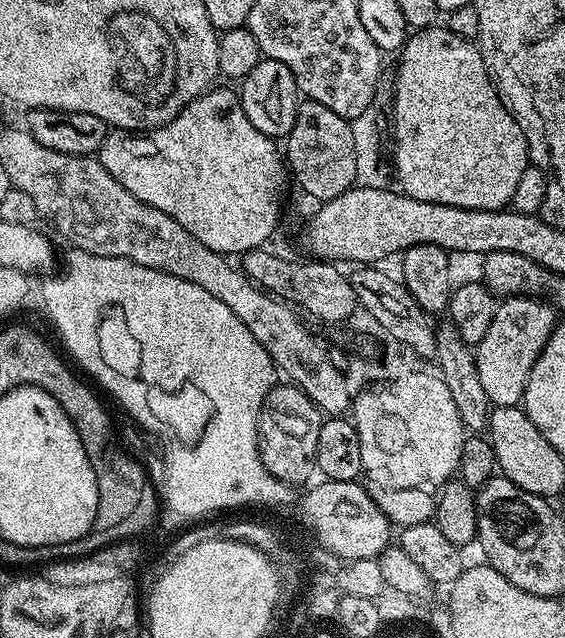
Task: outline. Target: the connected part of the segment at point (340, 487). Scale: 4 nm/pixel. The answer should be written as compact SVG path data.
M321 481L318 487L310 486L301 504L297 507L297 515L306 532L314 534L316 539L321 539L324 547L331 547L332 551L342 560L352 561L357 559L377 559L386 547L390 546L389 519L375 505L360 482L354 481Z

